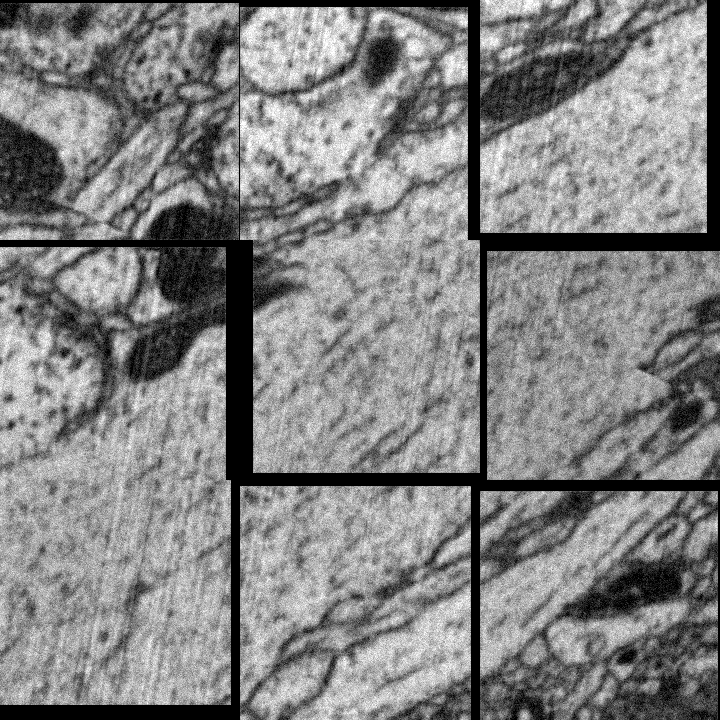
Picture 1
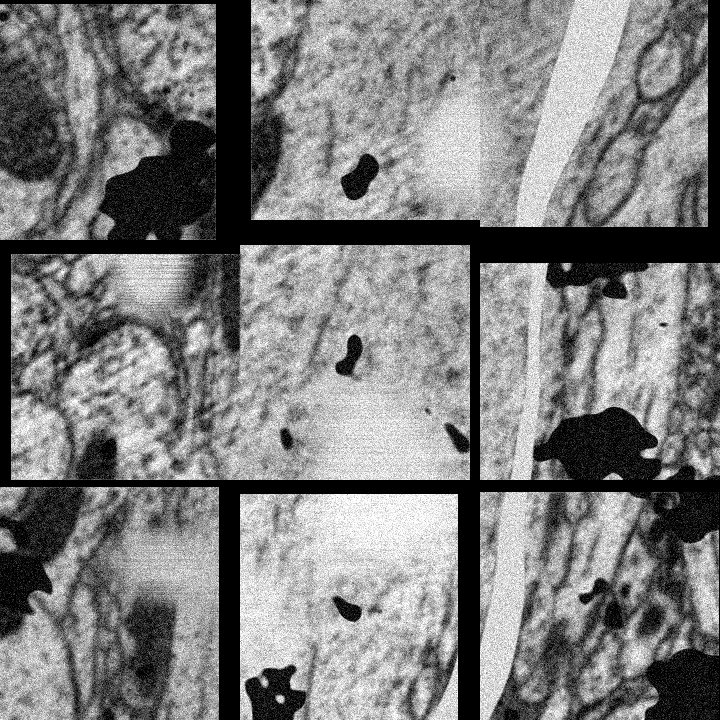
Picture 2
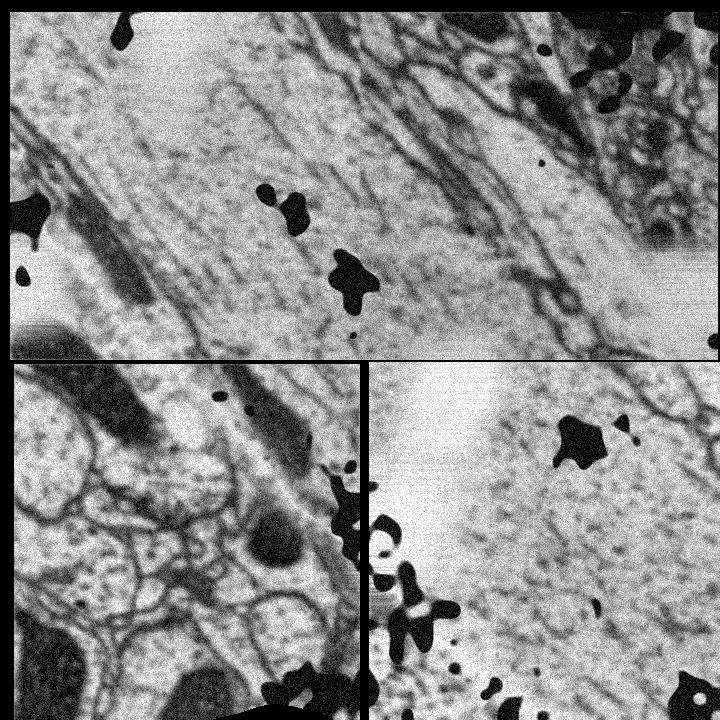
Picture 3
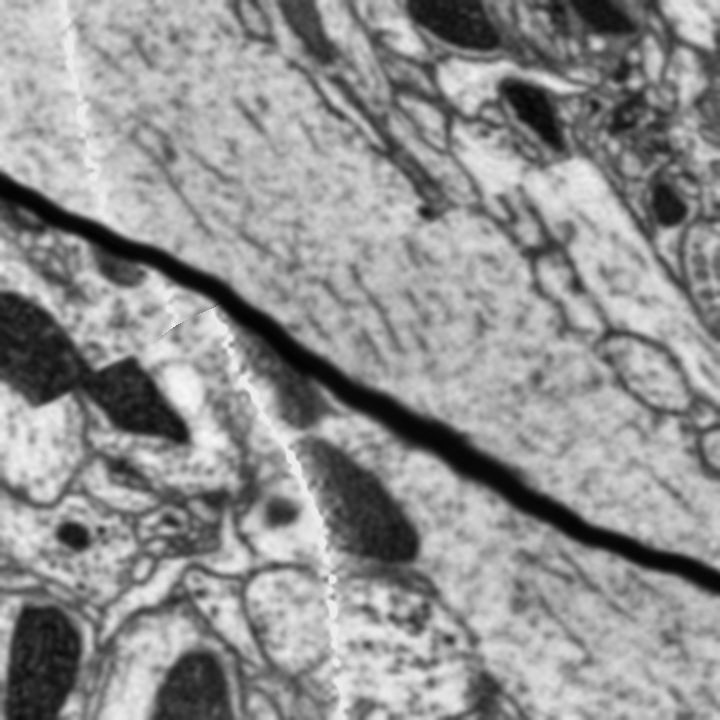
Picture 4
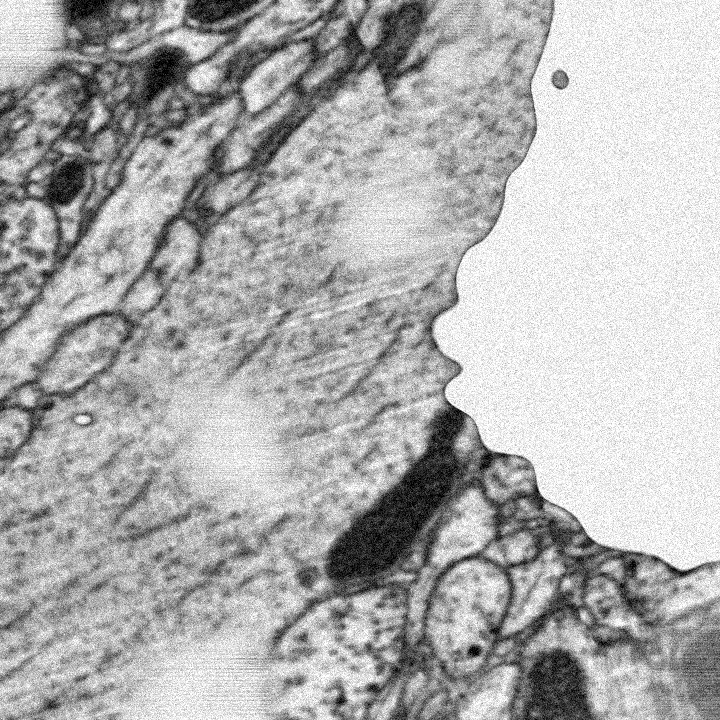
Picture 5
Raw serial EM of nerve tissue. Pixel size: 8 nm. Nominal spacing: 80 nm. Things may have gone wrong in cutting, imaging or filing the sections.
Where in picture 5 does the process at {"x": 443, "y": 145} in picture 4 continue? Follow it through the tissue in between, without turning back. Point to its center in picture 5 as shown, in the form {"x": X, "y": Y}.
{"x": 279, "y": 70}

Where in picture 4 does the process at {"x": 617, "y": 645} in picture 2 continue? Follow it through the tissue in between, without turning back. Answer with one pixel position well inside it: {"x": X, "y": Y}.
{"x": 387, "y": 23}

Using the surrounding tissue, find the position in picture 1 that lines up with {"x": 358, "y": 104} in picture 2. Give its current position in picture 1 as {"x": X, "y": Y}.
{"x": 151, "y": 465}

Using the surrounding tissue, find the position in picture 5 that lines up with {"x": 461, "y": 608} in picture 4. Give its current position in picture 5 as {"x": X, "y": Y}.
{"x": 272, "y": 621}

